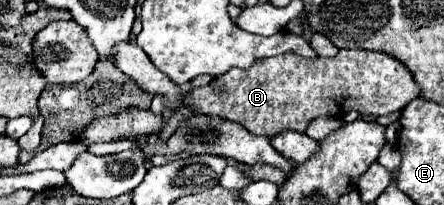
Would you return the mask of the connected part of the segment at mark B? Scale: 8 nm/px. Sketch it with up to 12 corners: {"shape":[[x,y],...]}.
{"shape":[[286,52],[188,102],[272,138],[318,116],[378,118],[418,96],[394,56]]}

